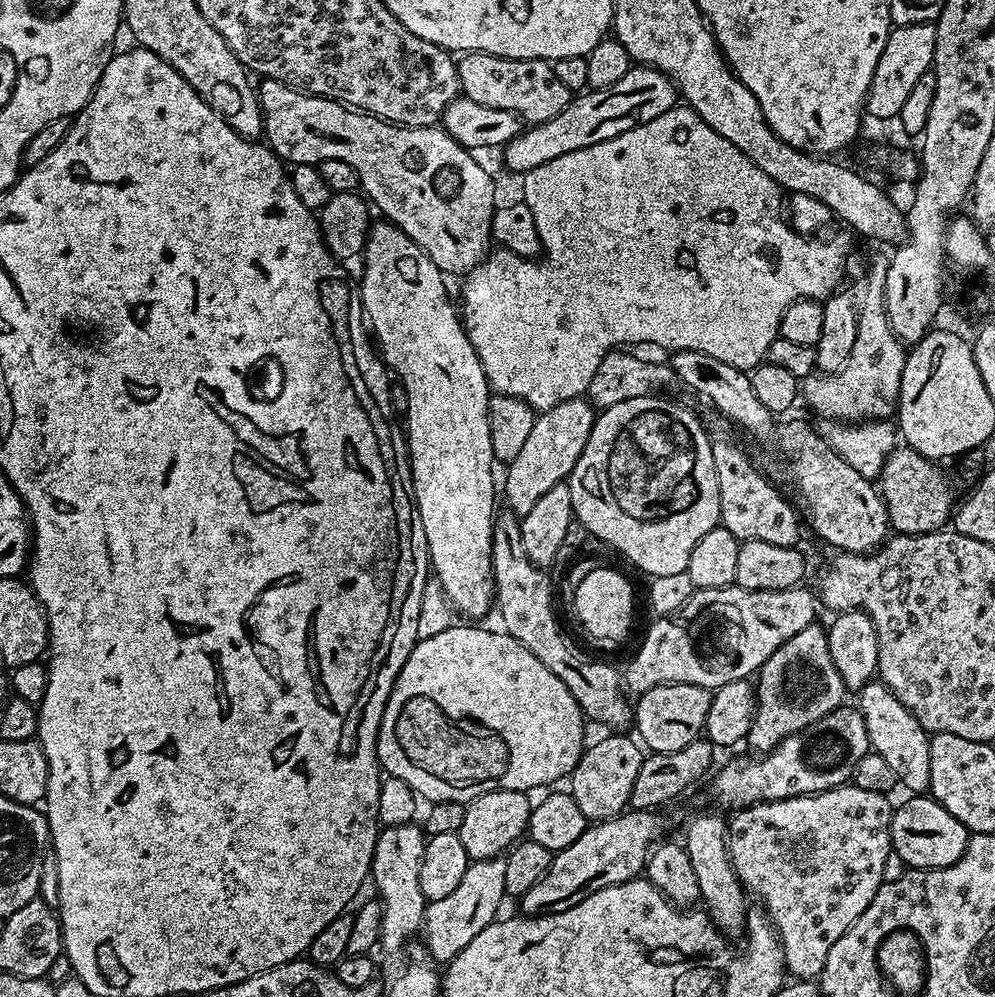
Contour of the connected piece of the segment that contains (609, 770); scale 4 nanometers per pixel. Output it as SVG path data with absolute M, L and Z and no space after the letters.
M608 735L612 736L604 736L597 744L589 743L585 747L570 777L570 795L590 822L612 820L629 807L630 790L634 790L634 781L638 779L638 770L642 770L645 757L641 745L631 735Z

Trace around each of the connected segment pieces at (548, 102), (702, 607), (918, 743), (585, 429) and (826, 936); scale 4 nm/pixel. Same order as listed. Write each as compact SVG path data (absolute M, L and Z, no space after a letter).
M465 52L459 57L456 70L463 95L469 96L482 106L494 106L494 110L510 110L528 126L550 122L550 118L554 118L554 114L562 114L562 110L566 110L566 106L574 98L574 93L566 90L566 86L555 76L551 63L547 60L515 60L485 52Z
M805 586L787 588L781 592L758 590L748 592L745 588L701 588L693 591L692 597L683 606L682 614L661 616L653 619L649 626L636 657L622 672L622 683L629 693L639 694L650 690L654 686L663 684L693 684L709 690L726 686L735 680L748 680L761 668L798 630L806 630L817 619L818 596Z
M873 680L864 688L859 689L858 711L866 722L869 747L882 756L886 766L894 771L897 783L909 791L910 794L922 794L929 789L930 782L930 748L931 737L924 727L900 702L884 684L878 680Z
M584 398L567 400L539 413L533 422L533 429L526 436L522 450L506 464L508 473L504 480L502 476L502 496L503 499L504 496L508 499L507 507L517 516L526 515L530 506L534 506L534 502L538 502L538 498L542 498L546 490L565 483L574 470L598 415L597 409L592 409L586 401Z
M841 786L831 788L825 792L816 792L812 796L791 796L785 800L769 800L767 804L754 804L751 808L741 808L735 813L733 820L727 821L727 845L729 858L732 860L733 870L737 878L751 895L756 895L764 905L762 911L768 918L769 924L776 929L776 936L780 939L780 949L784 952L784 967L789 977L796 980L815 981L820 972L826 966L826 954L850 926L874 902L874 894L878 894L880 885L884 883L884 867L886 858L893 855L892 836L888 828L892 824L894 804L888 801L889 797L883 792L874 790L862 790L855 786Z

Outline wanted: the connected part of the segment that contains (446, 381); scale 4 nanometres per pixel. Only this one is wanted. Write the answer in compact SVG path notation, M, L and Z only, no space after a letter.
M387 222L373 223L368 234L368 243L365 244L362 253L364 260L364 273L358 280L358 295L363 307L367 323L371 331L376 331L375 339L378 341L379 351L382 353L382 359L393 373L400 375L400 380L404 383L404 392L408 395L408 428L406 424L406 443L408 446L408 458L412 469L411 491L414 493L414 512L418 517L418 528L424 531L424 540L428 543L426 555L430 561L431 571L434 573L435 580L440 583L446 598L451 602L453 609L460 612L461 617L472 618L468 616L484 616L494 604L494 585L492 582L492 522L498 511L496 505L496 496L498 500L498 480L492 477L492 464L494 457L491 448L491 422L489 420L489 401L490 389L488 379L482 370L482 362L470 342L468 332L464 329L461 317L458 315L458 308L452 305L452 300L448 297L448 288L444 285L446 280L445 273L430 262L427 254L413 242L406 233L394 224Z

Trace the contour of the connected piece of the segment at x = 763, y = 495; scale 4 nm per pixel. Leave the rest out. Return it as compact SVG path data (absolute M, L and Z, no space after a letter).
M718 438L712 440L712 453L714 454L714 470L718 474L718 490L720 491L720 524L726 530L730 530L730 534L734 534L737 540L743 542L745 540L753 540L754 542L770 542L770 546L786 546L787 548L795 548L801 542L800 540L800 520L796 517L794 509L788 505L788 500L755 468L754 465L748 461L748 456L739 448L736 444L731 444L728 440L718 440Z

